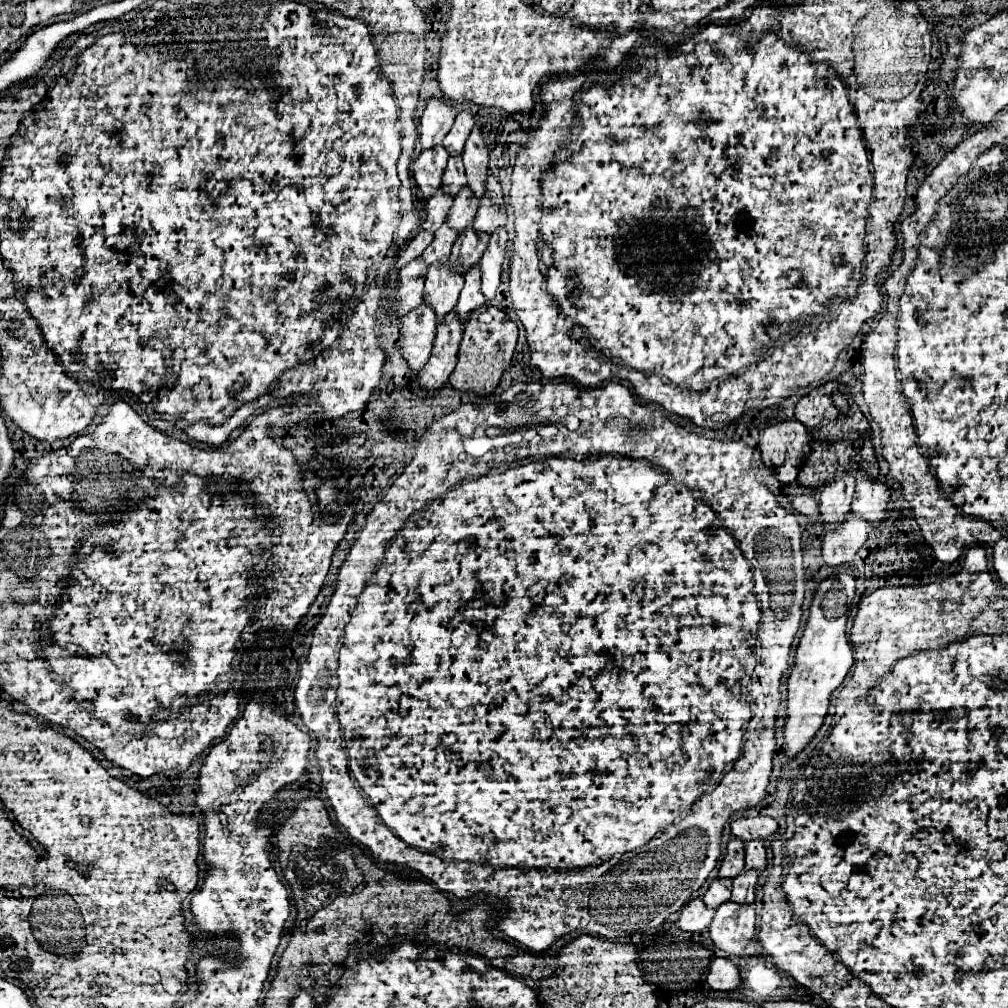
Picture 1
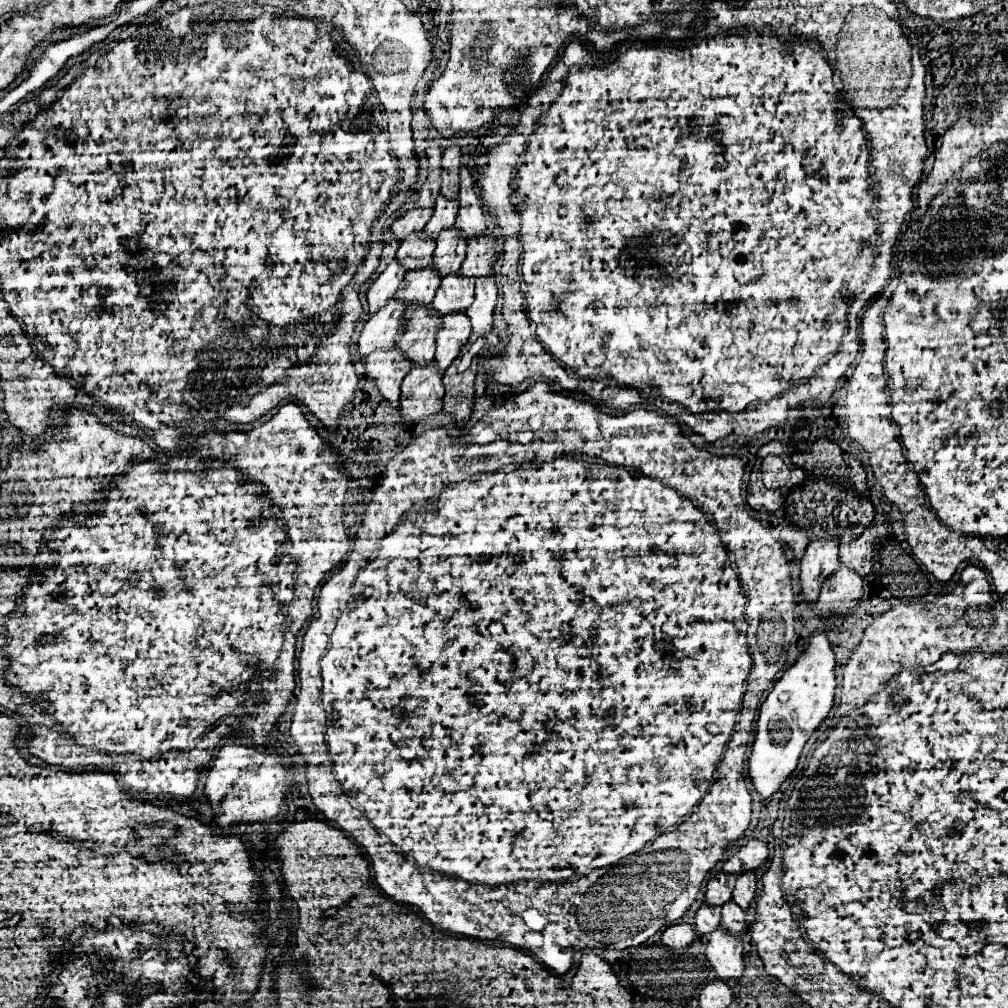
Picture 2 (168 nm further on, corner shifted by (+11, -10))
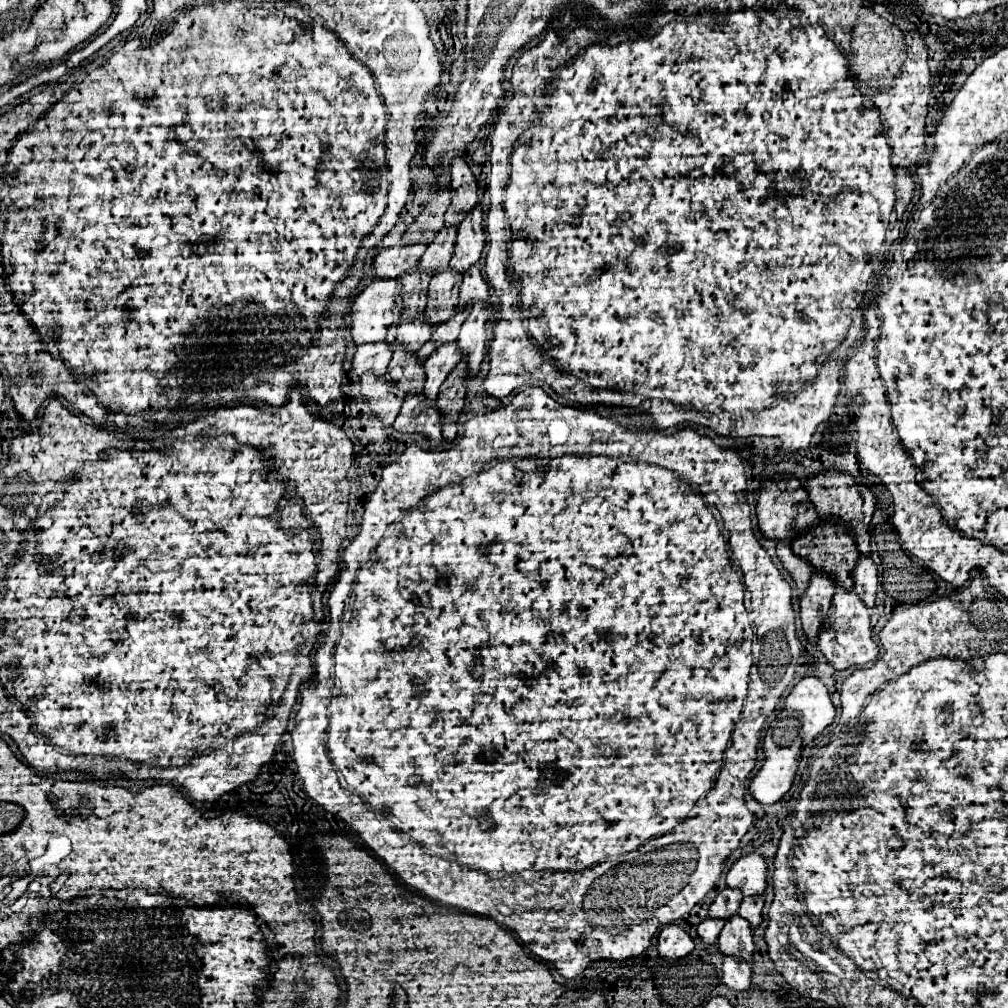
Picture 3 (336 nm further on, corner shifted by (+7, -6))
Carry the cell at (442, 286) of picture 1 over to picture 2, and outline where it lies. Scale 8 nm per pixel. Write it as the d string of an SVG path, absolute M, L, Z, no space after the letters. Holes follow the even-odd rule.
M409 305L405 317L405 329L397 335L395 345L415 365L429 365L435 357L435 335L441 329L443 319L421 305Z

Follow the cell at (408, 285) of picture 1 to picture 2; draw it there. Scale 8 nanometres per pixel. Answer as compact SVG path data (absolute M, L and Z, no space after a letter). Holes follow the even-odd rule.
M391 299L387 307L375 313L361 331L361 337L357 341L357 355L365 359L375 349L391 349L403 321L403 313L405 303L399 299Z

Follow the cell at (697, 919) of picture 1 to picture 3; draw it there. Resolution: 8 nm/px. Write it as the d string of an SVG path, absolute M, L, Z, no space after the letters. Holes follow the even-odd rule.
M667 925L657 941L659 955L667 961L677 961L693 951L693 937L679 925Z

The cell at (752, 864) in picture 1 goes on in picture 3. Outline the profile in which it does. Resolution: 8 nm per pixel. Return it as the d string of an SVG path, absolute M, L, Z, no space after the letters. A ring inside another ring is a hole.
M751 895L741 901L739 913L741 913L741 917L745 917L753 925L753 929L761 923L761 911L763 911L763 897L761 895Z

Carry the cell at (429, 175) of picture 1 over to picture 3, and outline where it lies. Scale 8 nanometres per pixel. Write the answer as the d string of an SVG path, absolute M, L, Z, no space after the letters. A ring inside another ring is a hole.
M415 243L415 245L395 245L381 249L375 257L375 277L397 277L409 269L415 269L421 255L425 253L427 245Z

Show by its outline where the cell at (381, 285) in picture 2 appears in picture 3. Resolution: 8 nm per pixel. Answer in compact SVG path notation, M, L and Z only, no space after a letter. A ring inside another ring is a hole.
M397 277L377 279L369 283L353 301L351 335L355 345L383 341L387 327L397 323L399 307L403 305L401 283Z

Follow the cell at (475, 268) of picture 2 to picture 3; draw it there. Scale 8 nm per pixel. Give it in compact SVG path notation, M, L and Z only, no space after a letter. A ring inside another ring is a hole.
M473 265L463 275L463 285L461 285L459 305L457 307L465 307L467 303L475 303L475 301L487 299L487 297L489 297L489 285L487 285L487 281L485 281L479 265Z

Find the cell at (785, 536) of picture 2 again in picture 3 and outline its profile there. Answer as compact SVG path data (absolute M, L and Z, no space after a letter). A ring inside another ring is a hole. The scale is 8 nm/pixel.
M785 541L777 543L777 557L785 565L785 569L793 575L793 579L799 587L799 593L803 593L805 591L805 581L809 581L809 571L813 571L813 567L809 567L805 559L795 557L795 553L791 553L789 543L785 543Z

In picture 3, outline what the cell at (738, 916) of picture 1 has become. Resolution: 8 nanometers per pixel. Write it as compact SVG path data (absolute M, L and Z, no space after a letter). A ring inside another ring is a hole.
M723 955L723 983L735 991L745 991L751 983L751 963L735 955Z

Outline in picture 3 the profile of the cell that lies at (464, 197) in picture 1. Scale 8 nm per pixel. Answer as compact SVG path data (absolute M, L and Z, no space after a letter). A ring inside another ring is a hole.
M449 267L431 277L429 293L427 293L427 309L425 309L429 323L447 321L451 313L455 313L461 281L463 281L463 273L453 271Z

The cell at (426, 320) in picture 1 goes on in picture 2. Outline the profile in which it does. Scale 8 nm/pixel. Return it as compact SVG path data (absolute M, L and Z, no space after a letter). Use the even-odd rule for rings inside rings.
M397 347L373 351L365 359L365 377L371 377L375 381L381 397L391 407L399 407L399 387L409 369L413 369L413 363L407 361Z

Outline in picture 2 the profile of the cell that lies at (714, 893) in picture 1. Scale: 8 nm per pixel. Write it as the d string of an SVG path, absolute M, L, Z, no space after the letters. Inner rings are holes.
M701 905L701 909L695 915L695 931L699 935L709 935L713 929L717 929L721 923L721 907L709 907Z

